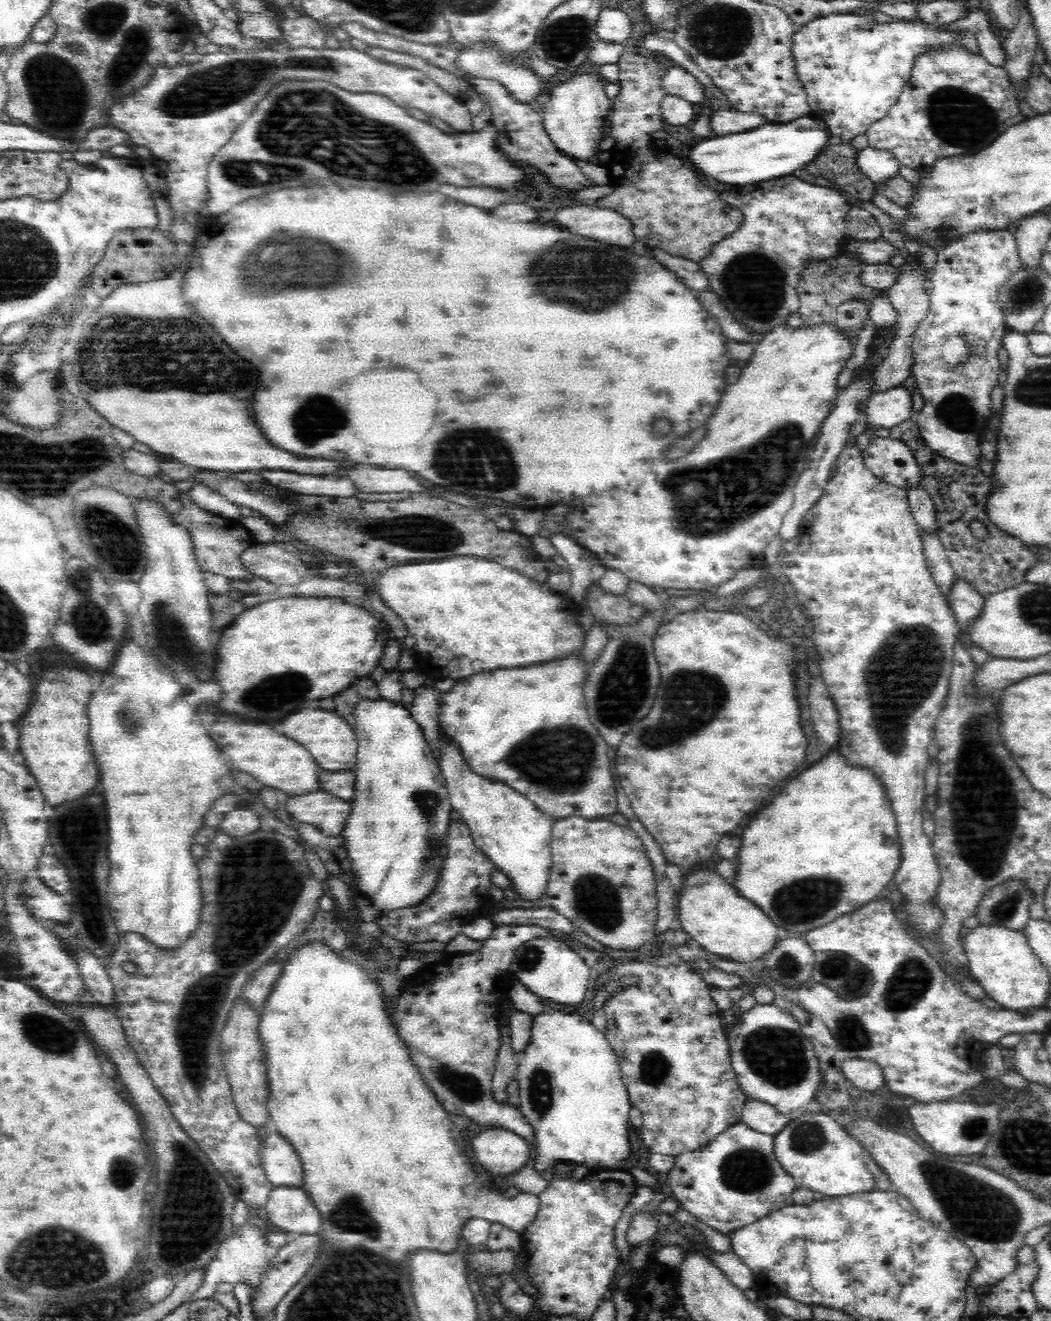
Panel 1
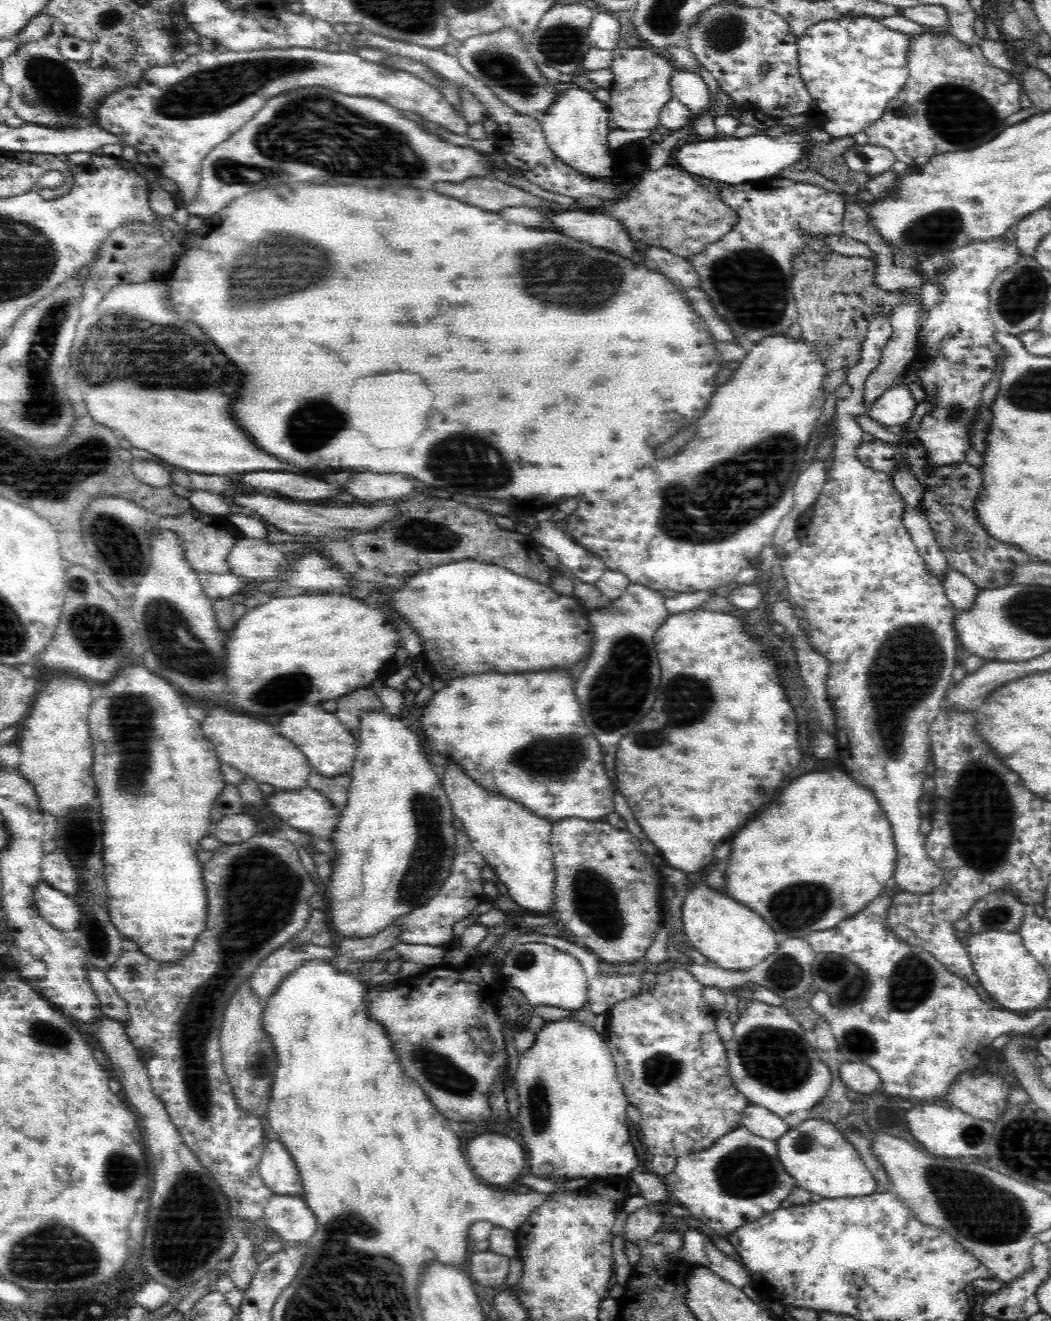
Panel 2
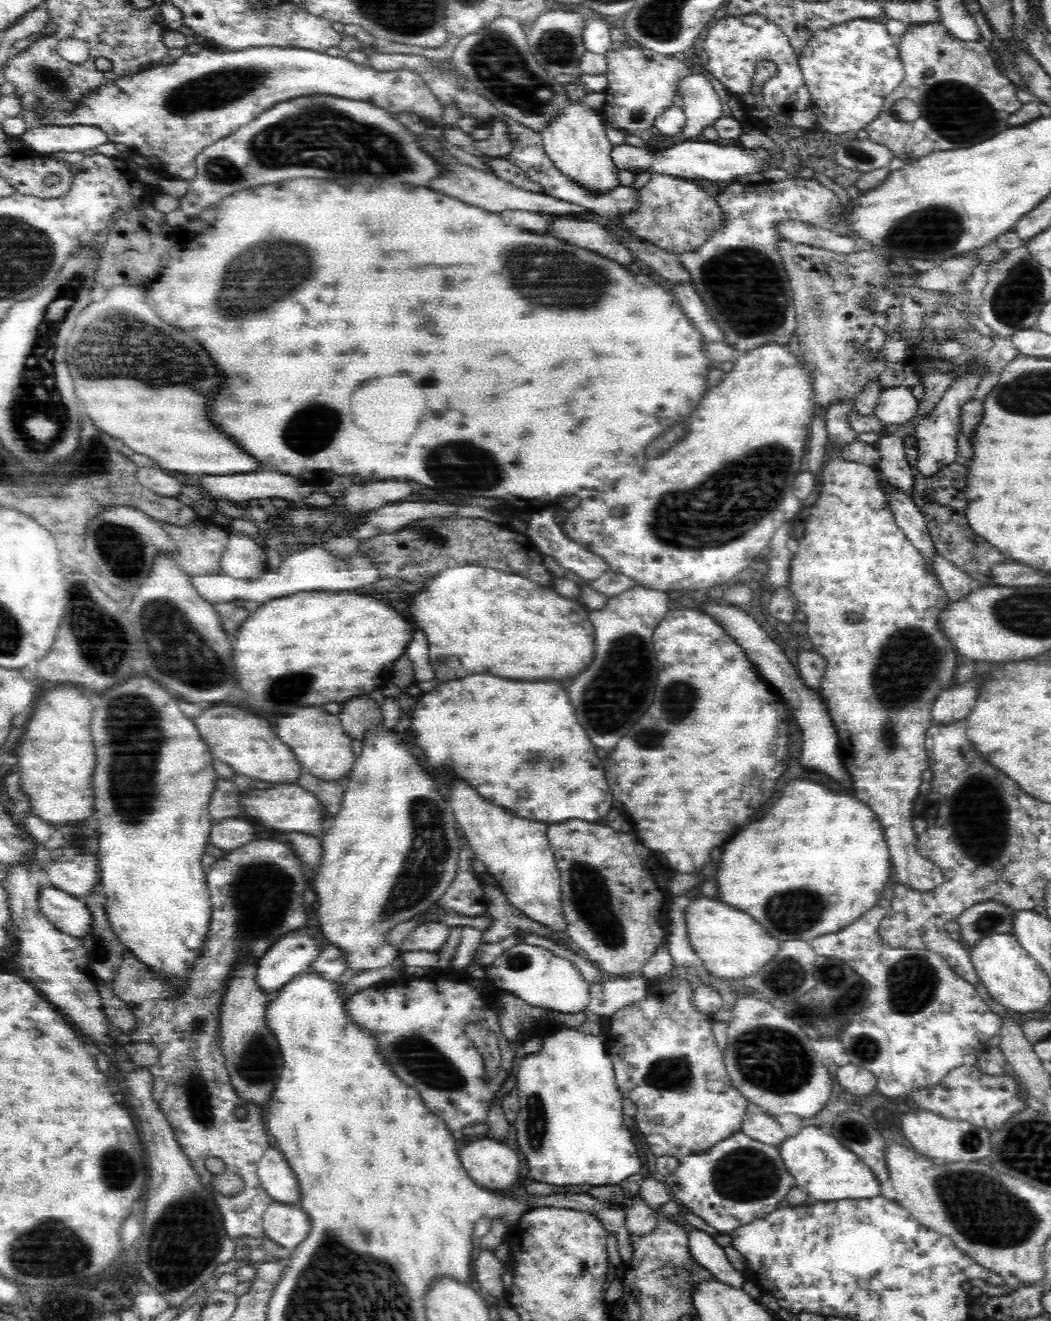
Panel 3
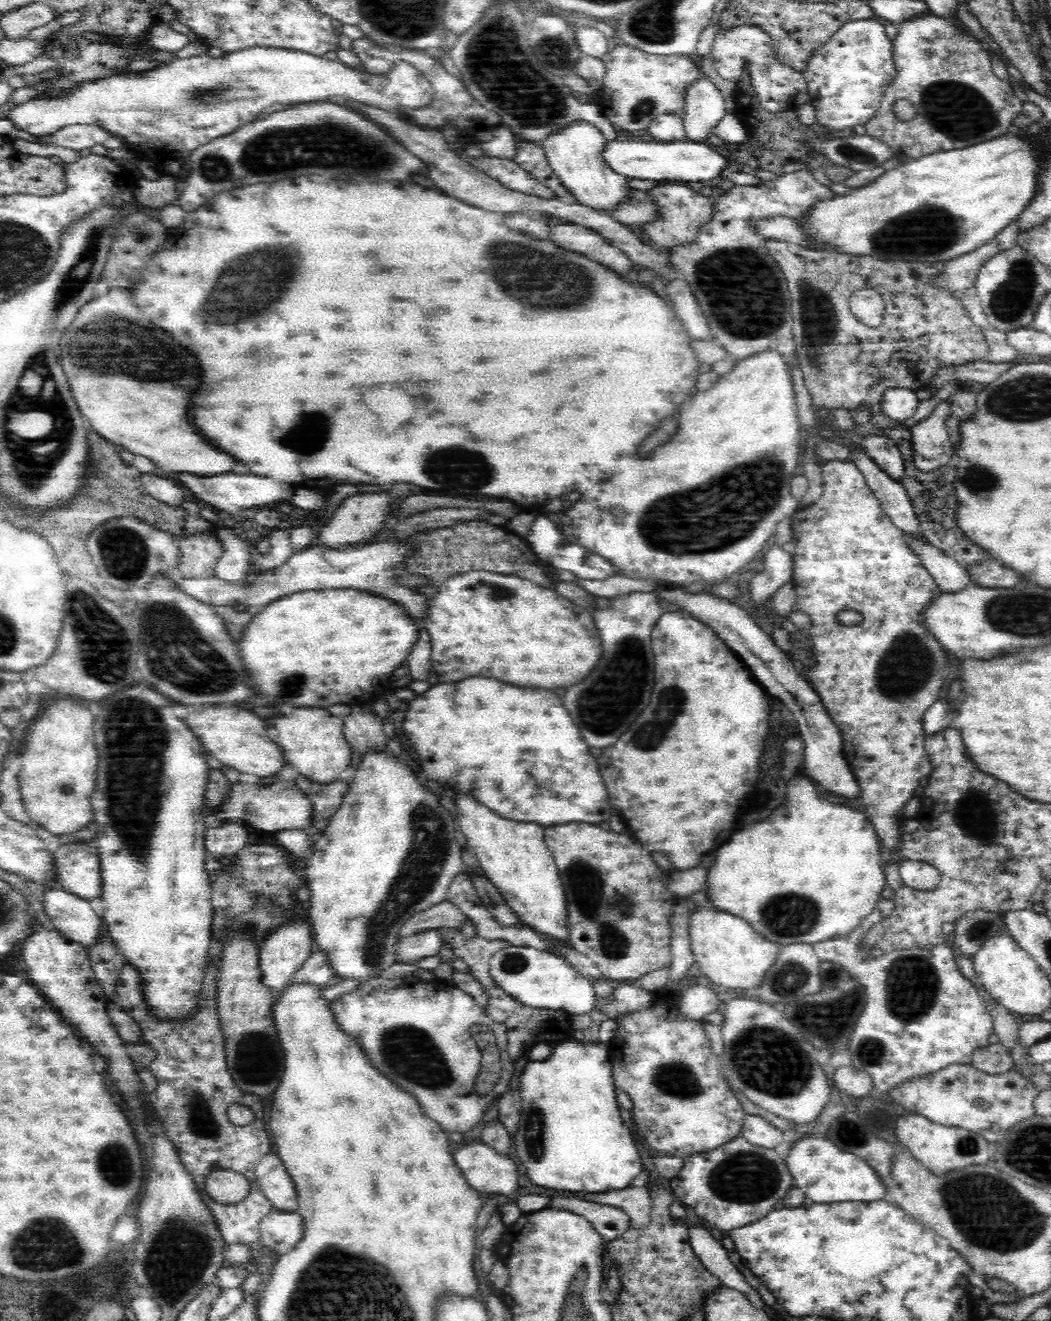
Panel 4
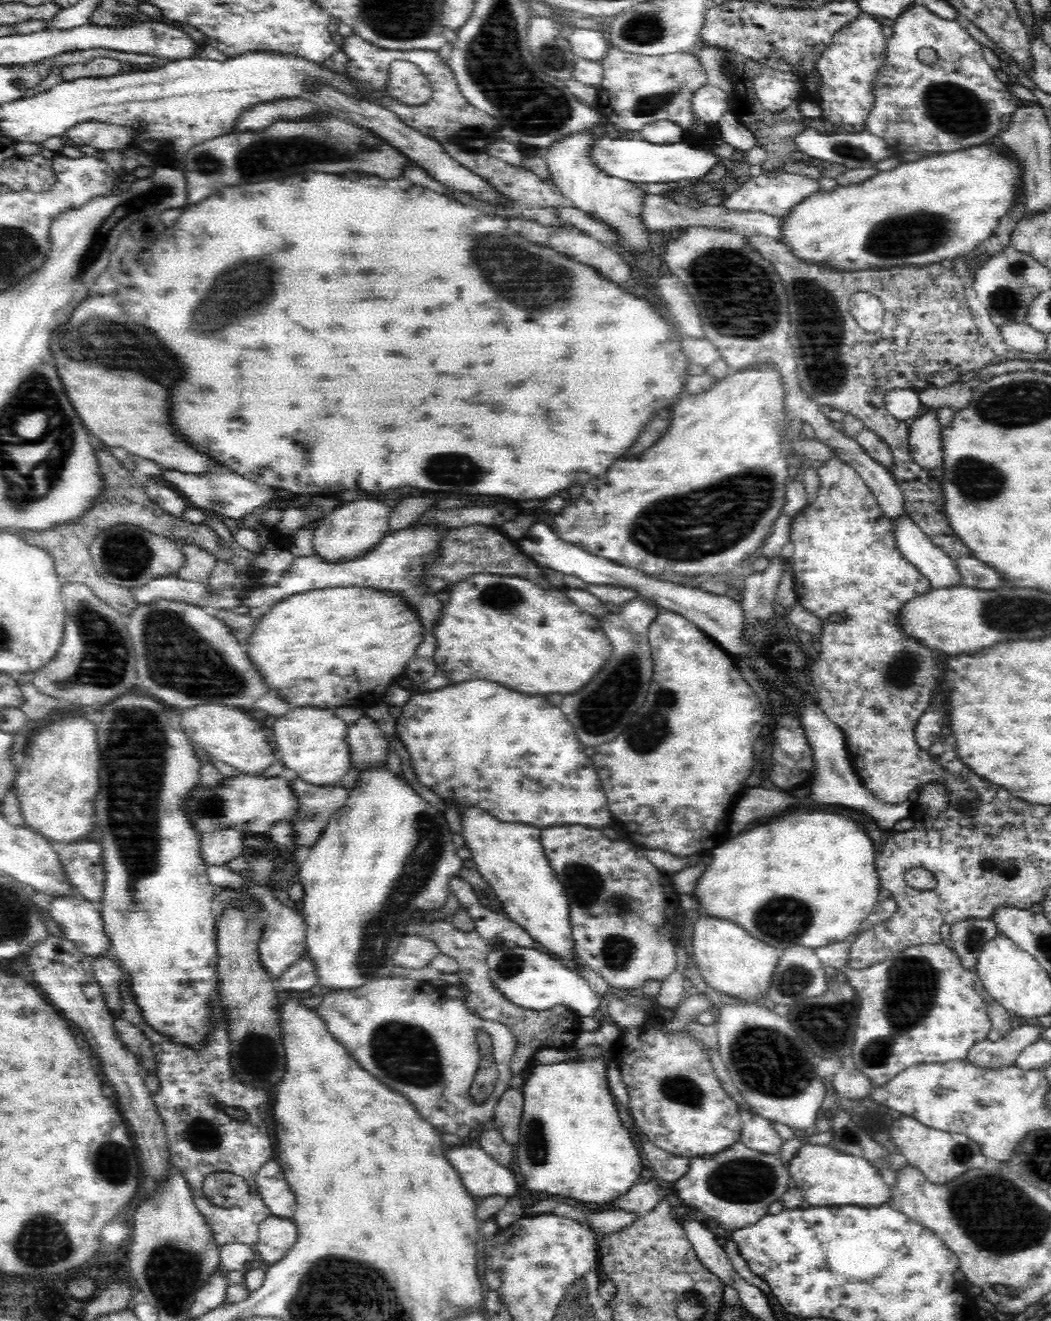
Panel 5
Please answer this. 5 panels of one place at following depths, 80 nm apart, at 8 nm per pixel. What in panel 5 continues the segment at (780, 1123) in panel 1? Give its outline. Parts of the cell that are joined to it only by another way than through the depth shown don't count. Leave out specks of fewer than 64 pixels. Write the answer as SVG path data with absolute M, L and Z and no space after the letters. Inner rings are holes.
M739 1106L742 1120L741 1142L750 1150L762 1154L777 1154L785 1140L774 1125L758 1114L751 1114Z

